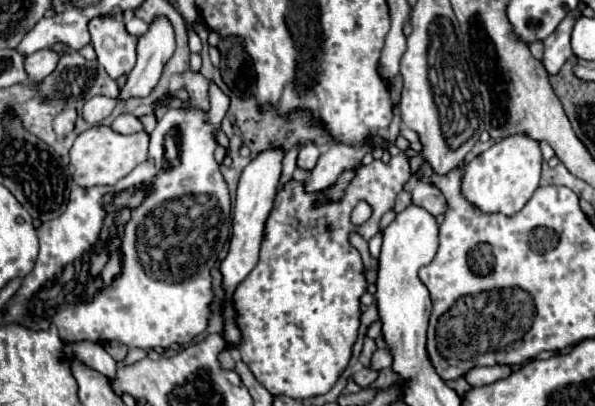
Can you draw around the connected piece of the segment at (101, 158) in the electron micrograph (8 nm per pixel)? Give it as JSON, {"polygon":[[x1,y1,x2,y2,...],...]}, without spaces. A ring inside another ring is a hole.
{"polygon":[[93,125,91,129,83,131,71,147,73,181,81,187,115,185,119,179,129,175,137,165,147,161,147,147,149,147,149,133,145,131,139,131,135,135,121,135,107,125]]}

